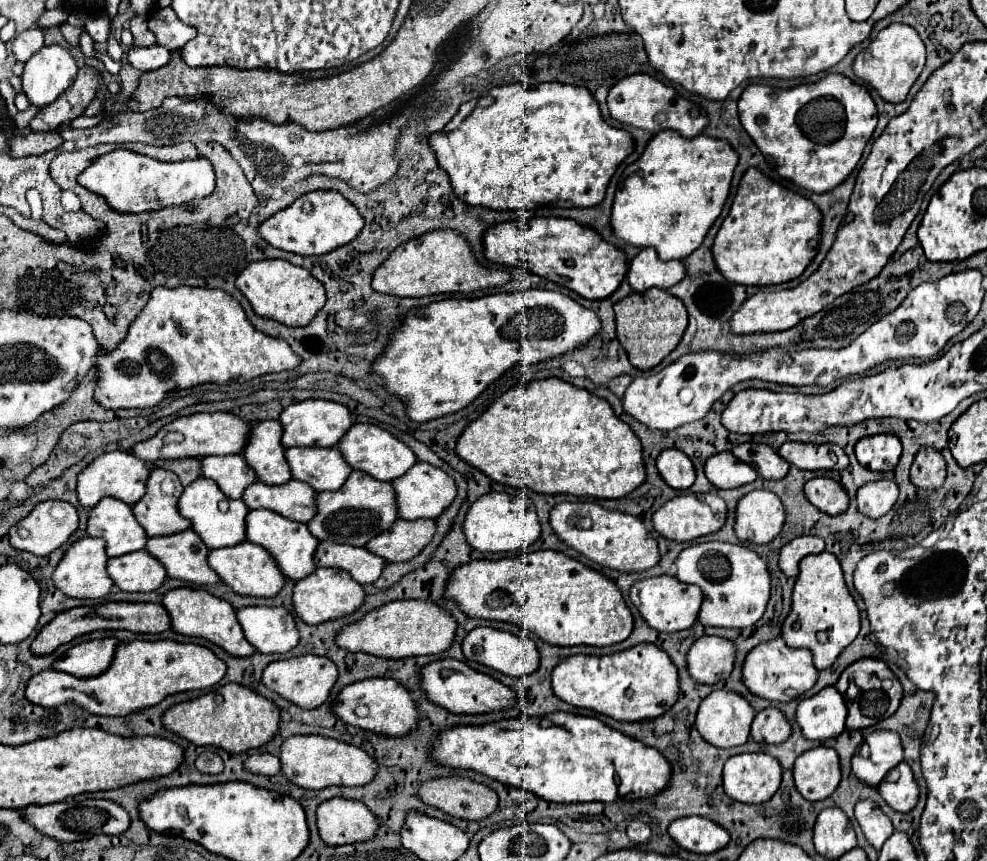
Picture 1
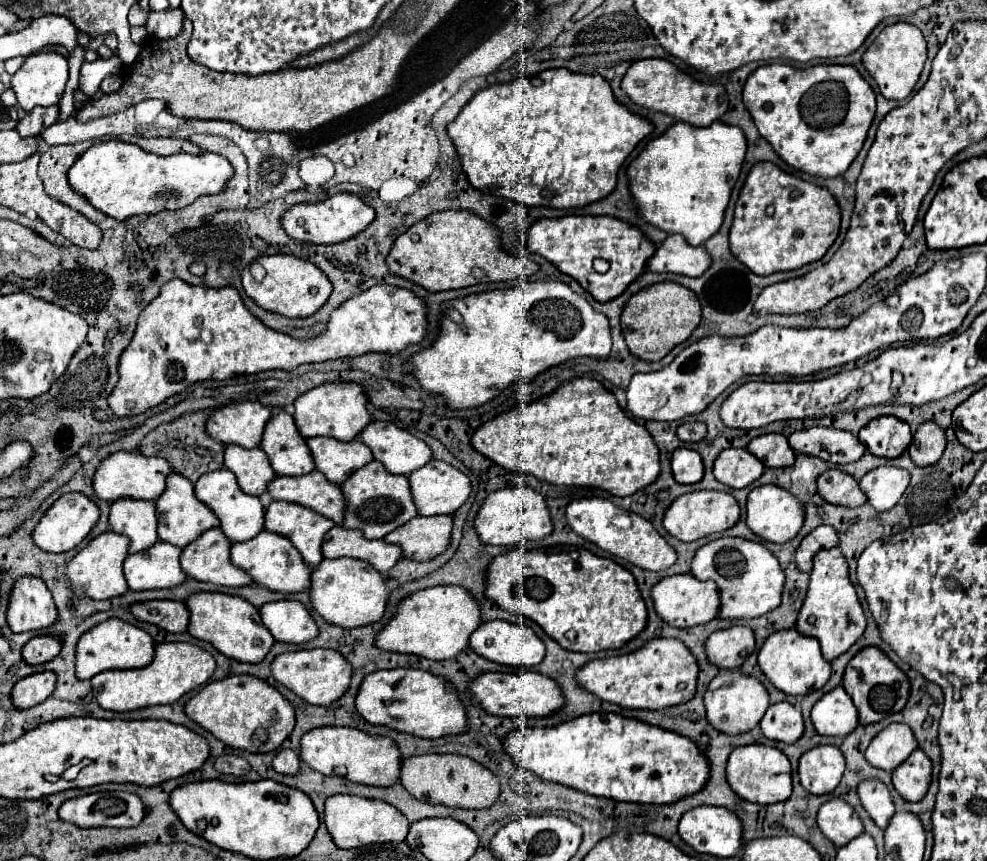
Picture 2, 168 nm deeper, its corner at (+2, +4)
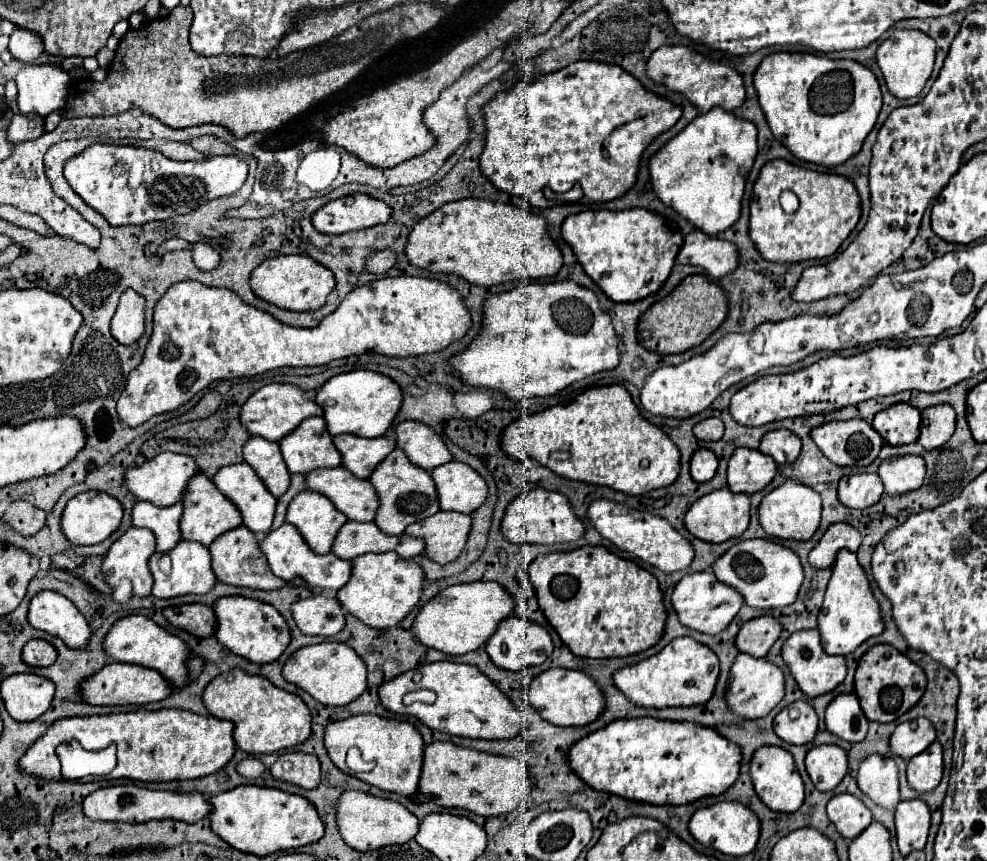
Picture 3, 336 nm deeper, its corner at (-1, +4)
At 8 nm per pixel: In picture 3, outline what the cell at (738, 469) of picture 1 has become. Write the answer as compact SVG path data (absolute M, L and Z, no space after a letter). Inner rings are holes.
M738 447L728 459L728 487L732 493L756 493L764 489L776 475L776 463L772 457L756 451Z

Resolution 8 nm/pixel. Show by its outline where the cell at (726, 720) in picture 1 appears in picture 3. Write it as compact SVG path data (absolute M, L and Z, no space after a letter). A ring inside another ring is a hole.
M740 653L730 669L730 683L726 691L726 705L734 715L740 715L744 719L760 719L768 715L784 697L784 675L782 671L766 661L766 659L754 659L750 655Z

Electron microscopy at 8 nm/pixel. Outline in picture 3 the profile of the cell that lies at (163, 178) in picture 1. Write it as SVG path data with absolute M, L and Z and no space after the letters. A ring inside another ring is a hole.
M102 143L90 145L80 155L68 159L64 165L64 177L70 183L70 187L92 209L104 215L110 225L116 225L116 227L130 225L130 223L142 225L152 219L164 221L176 215L184 215L212 199L234 195L244 185L246 175L248 175L248 165L234 155L214 155L202 161L172 161L154 149L144 149L134 145L102 145Z

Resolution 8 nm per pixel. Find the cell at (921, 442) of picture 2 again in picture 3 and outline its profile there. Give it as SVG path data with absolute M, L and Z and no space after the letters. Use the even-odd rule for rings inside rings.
M936 405L922 411L918 443L924 449L942 447L956 429L956 413L948 405Z

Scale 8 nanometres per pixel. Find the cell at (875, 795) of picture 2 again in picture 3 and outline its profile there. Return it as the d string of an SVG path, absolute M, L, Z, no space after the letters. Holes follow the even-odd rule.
M870 755L870 759L864 759L858 769L858 787L884 809L894 809L900 803L898 769L890 757Z

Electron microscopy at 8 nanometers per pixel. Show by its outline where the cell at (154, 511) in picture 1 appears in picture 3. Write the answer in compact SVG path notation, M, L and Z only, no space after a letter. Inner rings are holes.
M196 473L188 481L180 501L184 505L184 513L180 519L180 533L182 533L184 541L198 541L202 545L208 545L208 543L212 543L212 539L216 539L224 531L242 525L240 511L236 511L236 507L232 507L232 503L228 503L228 499L224 499L224 495L220 495L220 491L216 491L214 483L202 473Z

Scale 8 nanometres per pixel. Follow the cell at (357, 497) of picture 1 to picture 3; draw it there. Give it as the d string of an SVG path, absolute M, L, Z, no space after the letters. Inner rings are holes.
M392 451L374 469L374 473L368 477L368 481L372 483L372 487L378 495L378 503L380 503L374 523L386 535L402 535L408 525L412 525L420 519L426 519L440 509L436 503L436 489L434 489L430 473L420 467L412 467L412 463L408 463L408 459L402 451Z

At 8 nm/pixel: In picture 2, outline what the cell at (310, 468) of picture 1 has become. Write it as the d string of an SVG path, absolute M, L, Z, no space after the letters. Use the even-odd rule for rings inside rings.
M313 437L307 439L307 445L311 447L317 471L325 473L329 481L339 485L373 459L369 447L365 447L359 439L345 443L333 437Z

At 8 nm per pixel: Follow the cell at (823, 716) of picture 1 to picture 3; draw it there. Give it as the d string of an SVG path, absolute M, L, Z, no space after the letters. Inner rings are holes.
M842 693L832 699L824 715L826 729L844 741L860 741L866 737L868 721L854 693Z

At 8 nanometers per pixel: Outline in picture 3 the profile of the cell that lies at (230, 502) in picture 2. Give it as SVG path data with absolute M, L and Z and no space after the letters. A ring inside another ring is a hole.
M246 463L222 467L212 483L224 497L228 497L238 507L244 519L244 527L248 527L254 535L270 531L276 497L266 491L260 479L256 479L252 467L248 467Z

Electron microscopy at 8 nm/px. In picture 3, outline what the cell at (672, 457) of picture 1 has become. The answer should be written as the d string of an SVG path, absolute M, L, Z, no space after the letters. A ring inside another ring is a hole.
M698 449L690 459L690 475L698 483L706 483L714 477L718 459L710 449Z

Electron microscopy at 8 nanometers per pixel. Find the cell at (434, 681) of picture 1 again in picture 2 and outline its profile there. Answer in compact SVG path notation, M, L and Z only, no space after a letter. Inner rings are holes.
M525 671L519 675L511 673L483 673L479 675L473 685L471 693L477 701L481 701L481 707L487 713L493 715L517 715L517 717L547 717L553 711L561 709L561 703L565 703L565 697L561 695L561 689L557 687L557 681L535 673L535 671Z

